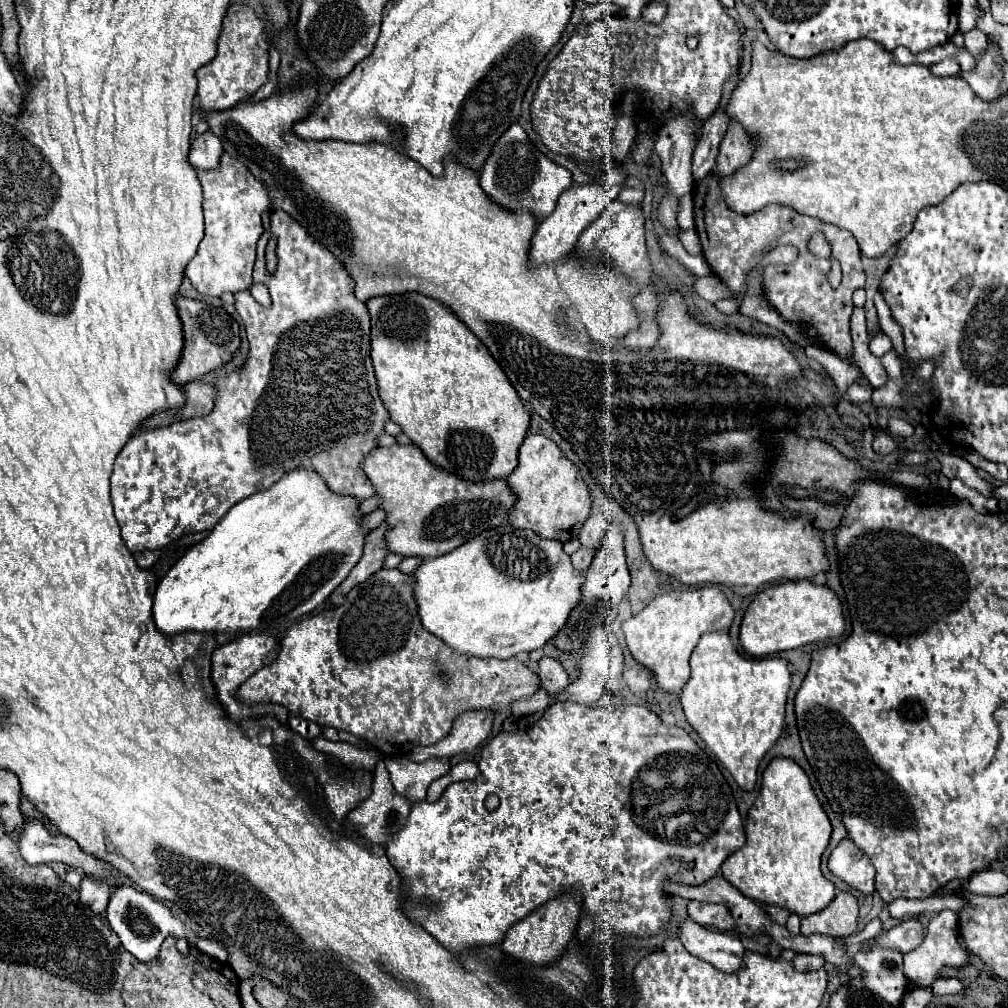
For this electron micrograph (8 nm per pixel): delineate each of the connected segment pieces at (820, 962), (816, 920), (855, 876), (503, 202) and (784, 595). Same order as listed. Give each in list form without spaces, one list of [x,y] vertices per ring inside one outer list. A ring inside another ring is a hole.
[[[798,954],[794,958],[794,966],[796,970],[800,972],[806,972],[806,970],[816,970],[816,968],[822,968],[826,964],[824,956],[816,956],[816,954]]]
[[[838,892],[836,898],[814,916],[802,918],[802,934],[826,934],[832,938],[848,936],[856,932],[858,900],[850,892]]]
[[[844,838],[832,850],[828,858],[828,868],[862,894],[874,892],[874,866],[870,858],[850,838]]]
[[[516,122],[496,140],[492,154],[482,168],[480,186],[500,206],[510,210],[528,210],[534,212],[538,220],[542,220],[542,216],[548,216],[554,210],[558,196],[572,186],[572,174],[564,166],[548,160],[546,154],[542,154],[530,142],[524,128]]]
[[[796,580],[770,586],[754,598],[740,626],[740,642],[750,656],[768,656],[810,642],[842,636],[844,630],[846,622],[838,594],[828,586],[814,586],[810,580]]]

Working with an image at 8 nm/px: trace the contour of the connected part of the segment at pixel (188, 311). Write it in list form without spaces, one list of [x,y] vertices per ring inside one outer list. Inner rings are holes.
[[[182,296],[176,298],[176,306],[184,324],[186,346],[178,362],[178,368],[174,368],[170,376],[176,384],[184,386],[192,380],[200,380],[204,374],[216,368],[222,368],[234,356],[234,352],[240,348],[240,326],[222,306],[212,306],[212,304],[192,300],[192,298],[182,298]]]

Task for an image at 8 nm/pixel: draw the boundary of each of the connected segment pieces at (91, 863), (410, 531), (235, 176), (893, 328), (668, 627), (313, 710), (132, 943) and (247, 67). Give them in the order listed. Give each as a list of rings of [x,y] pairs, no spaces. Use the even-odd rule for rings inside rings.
[[[24,818],[24,828],[22,828],[20,836],[18,836],[18,846],[20,846],[22,858],[24,858],[28,864],[50,864],[50,862],[64,862],[64,864],[68,864],[70,868],[80,868],[84,874],[92,874],[92,876],[96,876],[96,878],[106,880],[106,882],[108,882],[108,886],[110,886],[110,892],[112,892],[112,890],[114,890],[114,886],[116,886],[116,880],[114,880],[112,872],[104,868],[104,862],[100,862],[98,858],[94,858],[94,856],[86,854],[86,852],[84,852],[84,850],[82,850],[82,848],[80,848],[80,846],[72,840],[72,838],[62,836],[62,834],[52,836],[52,834],[44,828],[44,824],[42,824],[40,820]]]
[[[396,444],[378,448],[364,460],[364,472],[382,496],[382,508],[388,512],[386,524],[398,526],[398,540],[390,540],[390,552],[402,556],[436,558],[462,546],[484,530],[498,528],[510,522],[516,496],[506,478],[470,482],[452,476],[444,468],[432,464],[416,444]]]
[[[224,154],[216,170],[198,170],[204,190],[204,224],[206,234],[196,256],[186,266],[192,286],[204,296],[222,296],[224,292],[240,292],[252,286],[252,266],[256,258],[256,242],[264,232],[260,216],[270,208],[264,186],[236,158]]]
[[[877,292],[874,296],[874,304],[877,309],[877,313],[880,319],[880,327],[892,340],[893,348],[900,354],[901,358],[905,358],[904,342],[902,336],[902,330],[896,322],[894,322],[890,309],[880,292]]]
[[[714,586],[698,590],[672,590],[656,596],[642,612],[624,620],[622,630],[626,644],[636,662],[656,674],[658,684],[666,692],[680,692],[690,676],[690,654],[700,636],[708,630],[728,630],[734,620],[734,608],[724,592]]]
[[[382,568],[366,582],[354,586],[342,606],[292,624],[282,640],[276,662],[248,678],[238,696],[252,704],[284,704],[292,716],[312,720],[320,726],[332,726],[336,730],[344,728],[366,744],[378,748],[384,756],[402,756],[416,746],[430,746],[444,738],[450,732],[454,718],[464,710],[486,708],[502,712],[508,710],[512,702],[532,696],[538,688],[538,676],[518,658],[498,660],[458,654],[434,634],[424,632],[414,598],[414,574],[404,574],[398,568]]]
[[[118,884],[116,890],[110,896],[108,902],[108,910],[106,910],[106,918],[112,926],[112,930],[118,934],[118,938],[122,940],[122,946],[136,956],[140,962],[148,962],[154,960],[160,952],[160,946],[164,942],[166,936],[174,934],[176,939],[185,937],[190,946],[198,948],[200,951],[210,955],[220,962],[227,962],[227,954],[225,948],[218,942],[204,939],[196,936],[188,926],[184,926],[162,902],[154,900],[150,894],[146,892],[138,892],[128,884]]]
[[[232,4],[222,22],[218,54],[198,70],[198,106],[202,110],[226,110],[252,96],[268,80],[268,46],[264,22],[246,4]]]

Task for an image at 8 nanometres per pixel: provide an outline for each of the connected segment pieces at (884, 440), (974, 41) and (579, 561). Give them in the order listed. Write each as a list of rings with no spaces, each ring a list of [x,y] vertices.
[[[884,432],[876,434],[876,438],[874,438],[874,452],[878,452],[878,454],[890,454],[896,448],[898,448],[898,442],[894,438],[890,438]]]
[[[980,30],[966,32],[966,34],[964,34],[964,40],[966,40],[968,52],[970,52],[974,58],[982,56],[982,54],[988,50],[988,38],[986,38],[986,34],[980,32]]]
[[[580,546],[570,558],[572,558],[572,564],[576,566],[576,570],[580,570],[580,572],[584,572],[588,566],[590,566],[590,562],[592,562],[592,558],[594,558],[594,554],[596,554],[596,550],[594,548],[586,548],[586,546]]]

